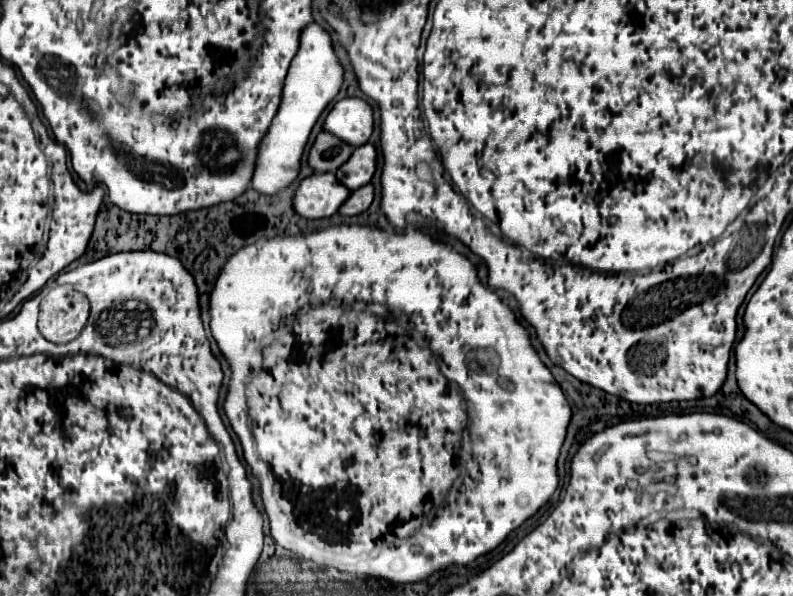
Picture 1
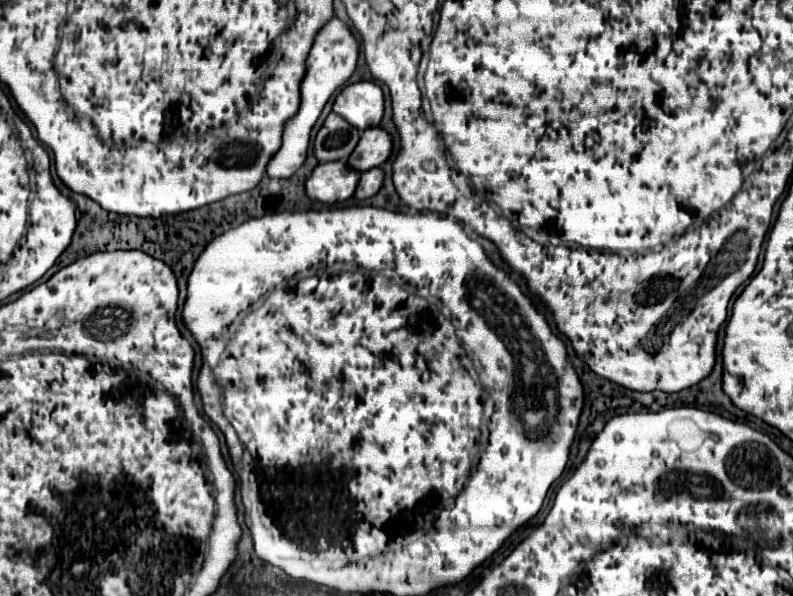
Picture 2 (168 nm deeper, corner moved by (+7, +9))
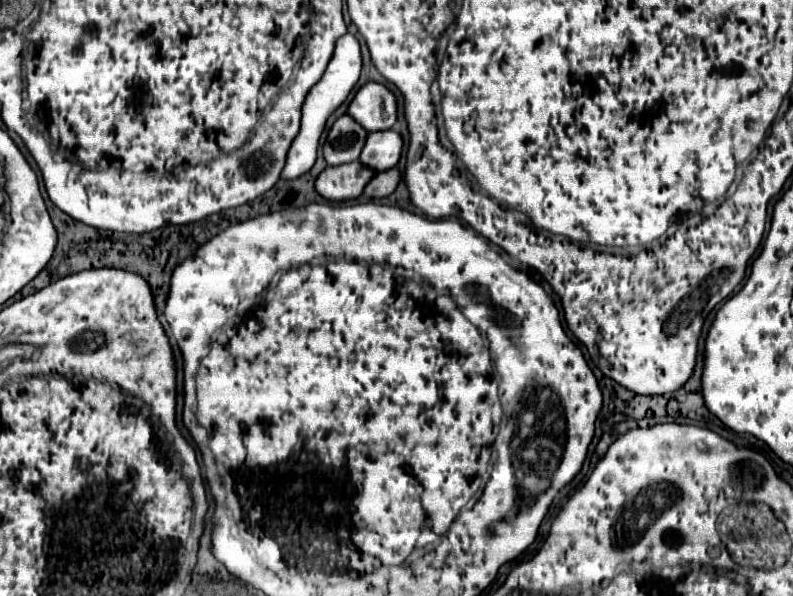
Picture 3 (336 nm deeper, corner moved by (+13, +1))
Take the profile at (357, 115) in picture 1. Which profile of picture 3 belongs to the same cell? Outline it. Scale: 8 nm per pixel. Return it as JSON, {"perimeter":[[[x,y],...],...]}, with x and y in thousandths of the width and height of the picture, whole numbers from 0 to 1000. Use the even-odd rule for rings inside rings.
{"perimeter":[[[465,138],[453,148],[438,191],[445,195],[463,221],[491,218],[501,205],[501,164],[488,144]]]}

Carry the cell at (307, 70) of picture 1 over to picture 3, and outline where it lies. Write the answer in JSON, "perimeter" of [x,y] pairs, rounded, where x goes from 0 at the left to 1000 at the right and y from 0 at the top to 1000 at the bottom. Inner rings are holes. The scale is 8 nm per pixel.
{"perimeter":[[[435,57],[425,67],[420,97],[415,101],[415,111],[407,124],[407,131],[395,144],[390,161],[385,164],[382,174],[382,198],[380,198],[380,218],[375,232],[369,235],[369,245],[362,258],[362,275],[357,282],[357,299],[377,299],[380,292],[390,289],[400,268],[400,248],[402,248],[402,232],[407,225],[407,215],[415,201],[415,195],[438,168],[443,151],[448,148],[450,134],[455,124],[455,81],[453,70],[445,57]]]}

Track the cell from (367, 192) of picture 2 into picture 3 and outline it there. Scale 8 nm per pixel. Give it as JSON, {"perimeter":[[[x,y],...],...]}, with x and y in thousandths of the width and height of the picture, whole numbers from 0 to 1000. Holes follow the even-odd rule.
{"perimeter":[[[493,282],[493,285],[485,285],[485,289],[475,289],[473,299],[463,309],[458,329],[460,332],[483,332],[483,329],[491,329],[498,322],[501,309],[506,305],[506,289],[503,282]]]}

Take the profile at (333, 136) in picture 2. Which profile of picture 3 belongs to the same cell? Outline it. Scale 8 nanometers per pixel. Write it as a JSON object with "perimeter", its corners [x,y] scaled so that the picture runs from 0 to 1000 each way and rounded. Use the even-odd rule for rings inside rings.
{"perimeter":[[[440,191],[430,195],[415,218],[412,238],[410,238],[410,268],[417,279],[438,275],[453,268],[453,258],[460,245],[463,218],[453,211]]]}

